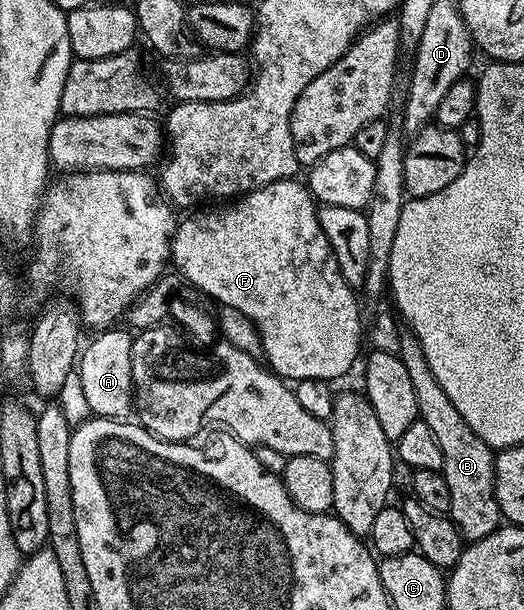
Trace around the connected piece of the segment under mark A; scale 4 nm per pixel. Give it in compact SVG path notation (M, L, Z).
M114 326L96 333L93 341L84 345L79 356L79 371L84 397L93 416L125 418L134 407L133 375L131 374L131 346L133 336L124 327Z

